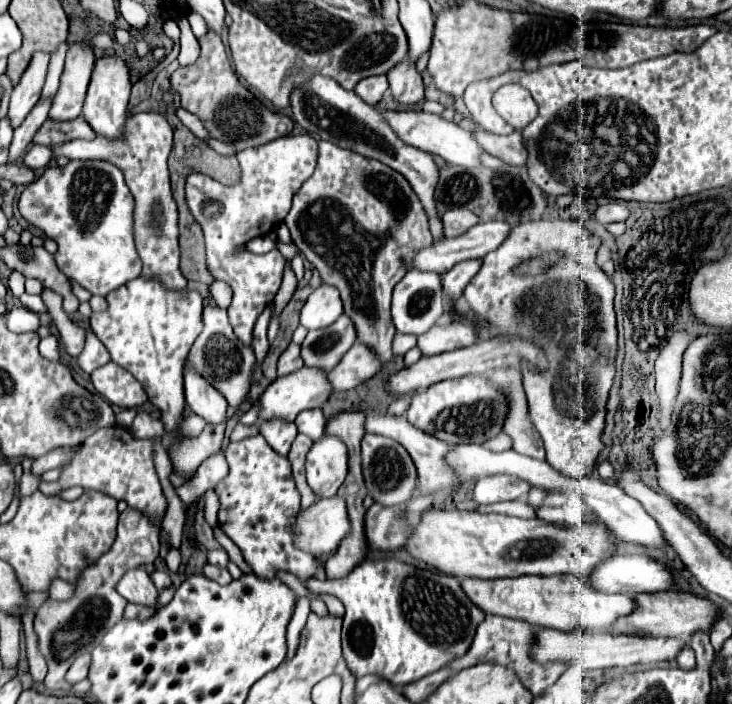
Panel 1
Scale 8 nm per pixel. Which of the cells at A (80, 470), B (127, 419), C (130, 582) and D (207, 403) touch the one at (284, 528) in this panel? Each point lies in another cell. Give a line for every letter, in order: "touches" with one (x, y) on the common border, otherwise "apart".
A: apart
B: apart
C: apart
D: apart

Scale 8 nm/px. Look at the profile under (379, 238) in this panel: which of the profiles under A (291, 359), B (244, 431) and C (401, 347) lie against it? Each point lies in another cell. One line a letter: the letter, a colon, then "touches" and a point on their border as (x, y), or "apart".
A: apart
B: apart
C: touches (391, 343)

